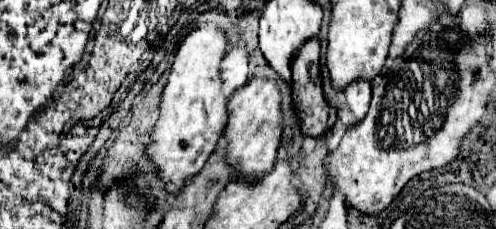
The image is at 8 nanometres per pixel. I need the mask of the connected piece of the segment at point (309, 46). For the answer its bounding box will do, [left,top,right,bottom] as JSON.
[292,39,336,137]

